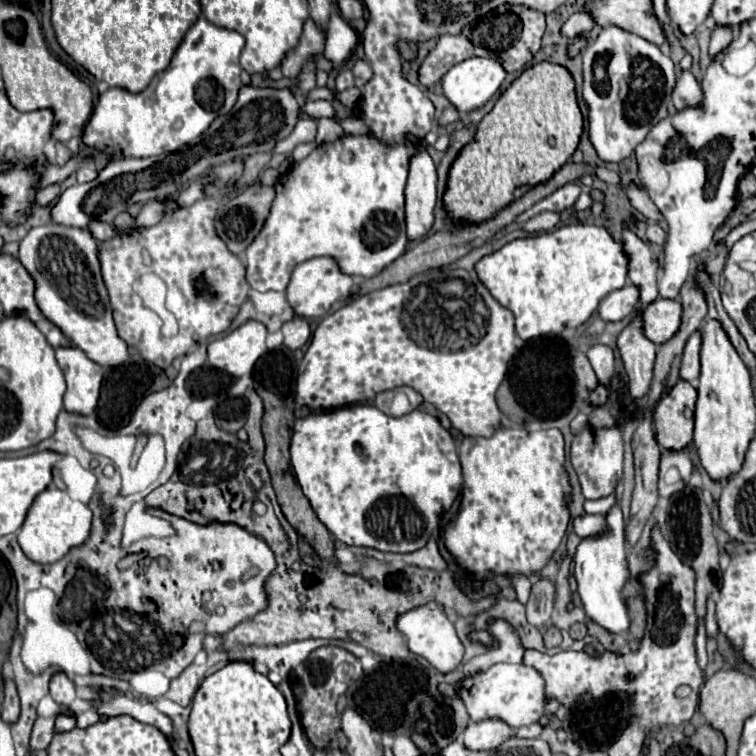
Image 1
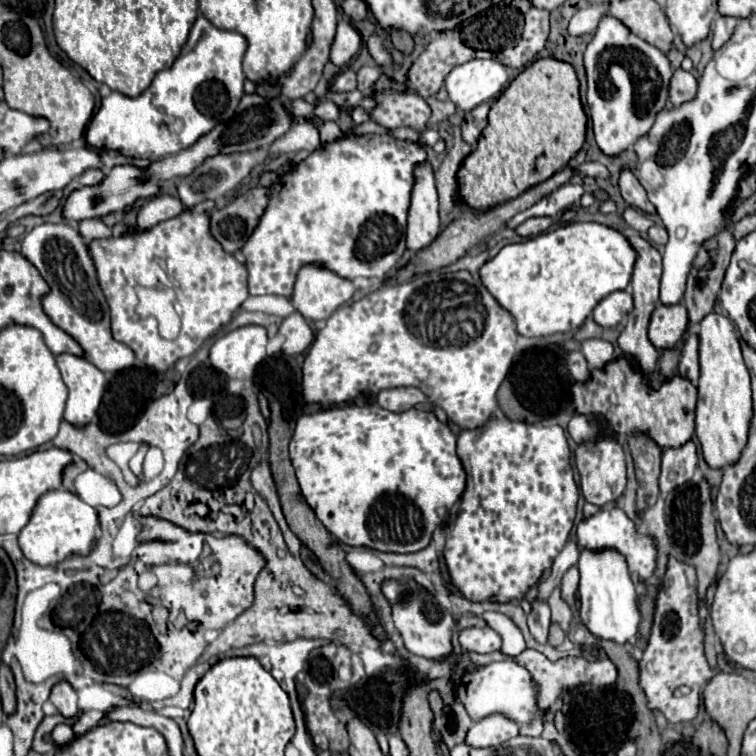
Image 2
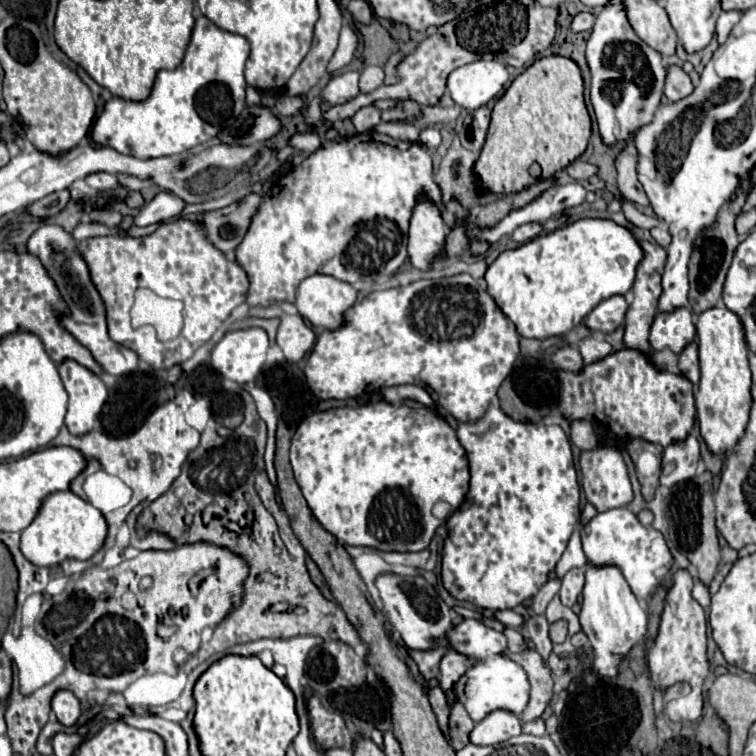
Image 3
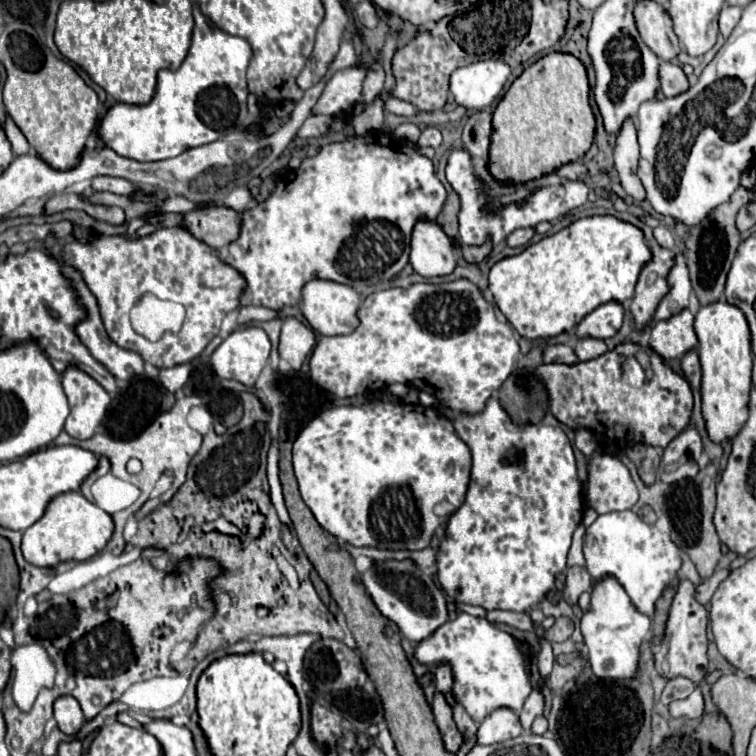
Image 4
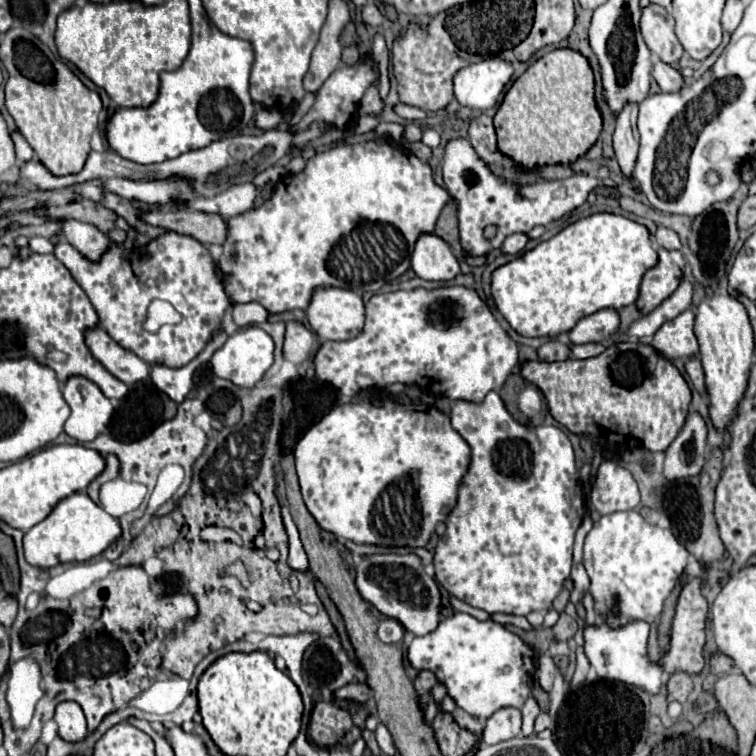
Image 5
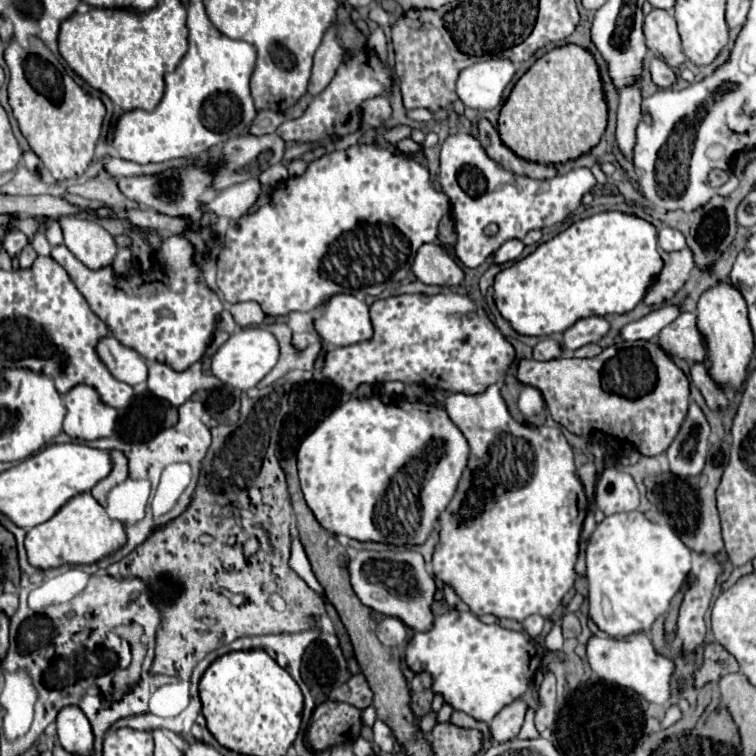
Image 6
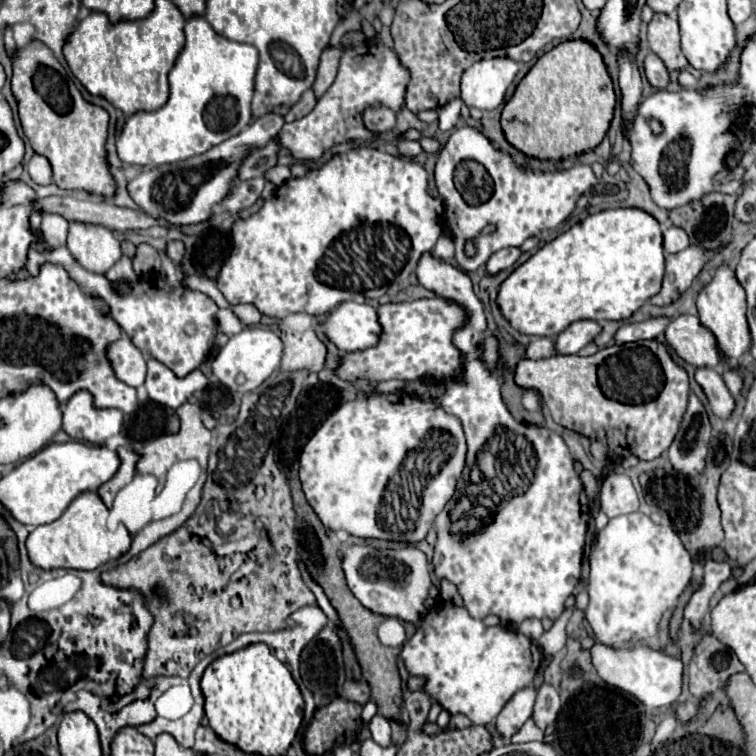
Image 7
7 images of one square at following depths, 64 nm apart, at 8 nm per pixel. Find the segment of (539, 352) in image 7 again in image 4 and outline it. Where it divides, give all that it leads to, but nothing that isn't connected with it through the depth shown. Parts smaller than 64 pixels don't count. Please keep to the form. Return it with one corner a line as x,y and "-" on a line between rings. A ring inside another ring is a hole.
550,344
544,348
544,362
548,362
548,364
552,364
552,362
576,364
578,356
572,350
572,346
568,346
568,344

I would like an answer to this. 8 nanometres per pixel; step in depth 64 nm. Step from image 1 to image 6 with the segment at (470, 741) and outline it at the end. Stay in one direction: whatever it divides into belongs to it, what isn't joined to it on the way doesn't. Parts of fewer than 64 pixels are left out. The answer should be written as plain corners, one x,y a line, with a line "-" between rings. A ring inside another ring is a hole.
522,698
508,704
506,708
502,708
494,716
494,720
490,722
490,738
492,738
492,742
508,742
508,740
516,738
518,732
520,732
522,722
524,722
526,708
528,708
528,704

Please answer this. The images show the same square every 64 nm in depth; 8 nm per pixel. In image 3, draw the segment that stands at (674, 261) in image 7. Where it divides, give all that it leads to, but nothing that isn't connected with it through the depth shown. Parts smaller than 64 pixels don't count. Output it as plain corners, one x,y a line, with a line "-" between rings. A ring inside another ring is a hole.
640,240
640,246
644,248
644,260
640,262
640,268
636,270
636,280
632,286
632,302
630,308
626,312
626,332
624,332
624,346
626,348
636,348
638,352
644,352
646,356
652,358
652,350
648,344
648,332
650,332
650,324
658,312
658,298
662,294
662,272
664,272
664,264
666,264
666,250
660,248
658,244

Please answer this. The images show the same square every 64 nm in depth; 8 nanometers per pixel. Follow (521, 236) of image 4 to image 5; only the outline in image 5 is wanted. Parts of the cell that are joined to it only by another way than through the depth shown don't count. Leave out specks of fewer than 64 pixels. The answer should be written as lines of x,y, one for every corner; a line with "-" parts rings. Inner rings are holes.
512,234
512,236
508,236
506,240
504,240
504,244
502,244
502,252
504,254
518,254
520,250
524,250
524,246
526,246
526,242
528,242
528,236
526,234

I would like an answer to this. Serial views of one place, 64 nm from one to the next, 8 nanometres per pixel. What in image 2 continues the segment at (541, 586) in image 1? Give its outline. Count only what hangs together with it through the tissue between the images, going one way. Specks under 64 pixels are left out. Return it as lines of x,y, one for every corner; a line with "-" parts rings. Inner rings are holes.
532,600
532,610
528,614
528,628
532,632
532,636
546,644
548,642
548,628
550,628
550,606
546,600

